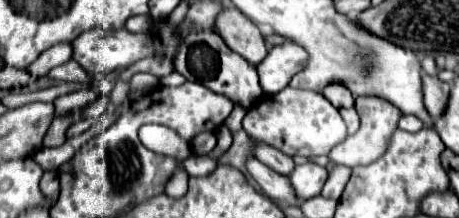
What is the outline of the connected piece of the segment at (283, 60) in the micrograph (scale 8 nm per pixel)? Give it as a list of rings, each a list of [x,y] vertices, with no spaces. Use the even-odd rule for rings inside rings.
[[[284,41],[282,45],[272,47],[266,59],[256,67],[264,93],[274,95],[276,91],[282,91],[304,67],[306,57],[306,51],[292,41]]]

